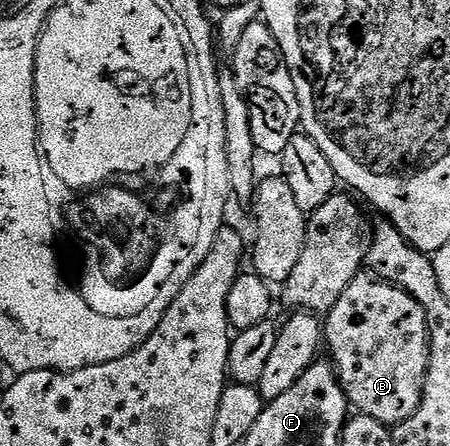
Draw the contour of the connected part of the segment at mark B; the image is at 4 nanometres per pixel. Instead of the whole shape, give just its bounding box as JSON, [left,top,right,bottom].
[323,273,429,428]

